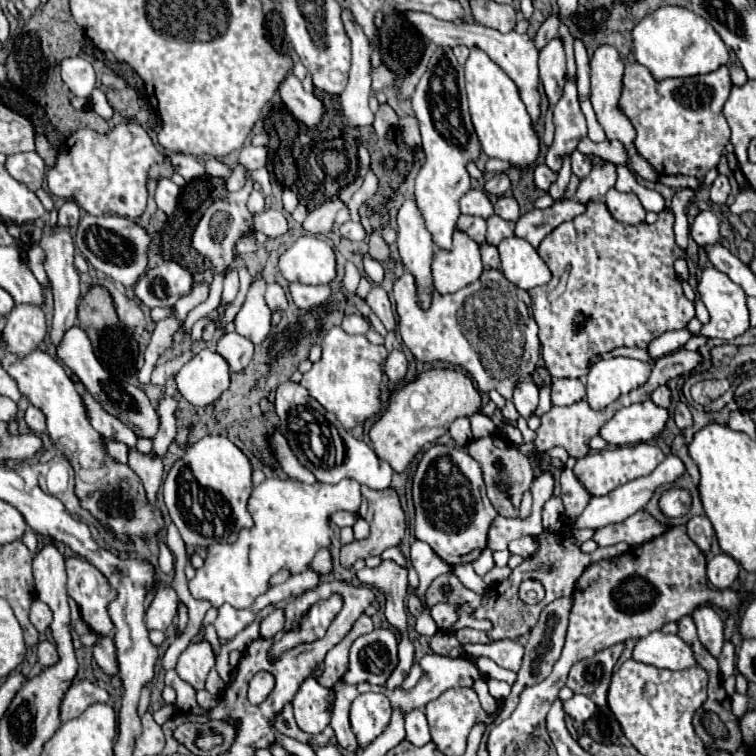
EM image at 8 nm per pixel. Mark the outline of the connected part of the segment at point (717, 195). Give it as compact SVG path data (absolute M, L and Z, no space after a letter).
M720 174L720 176L714 180L714 184L710 186L710 200L712 200L714 204L726 204L728 194L730 194L730 180L728 180L724 174Z

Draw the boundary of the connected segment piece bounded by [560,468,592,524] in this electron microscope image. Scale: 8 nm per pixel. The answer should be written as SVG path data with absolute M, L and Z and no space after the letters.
M568 468L562 470L560 486L562 486L564 508L566 508L564 522L566 522L566 524L574 524L574 518L578 518L578 514L582 514L582 510L588 506L588 502L590 502L592 496L590 496L588 490L582 486L582 482L574 476L574 472L568 470Z

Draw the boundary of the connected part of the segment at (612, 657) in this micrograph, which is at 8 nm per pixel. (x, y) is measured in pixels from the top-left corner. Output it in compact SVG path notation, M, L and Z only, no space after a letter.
M618 644L618 646L610 646L610 648L594 654L592 658L580 660L578 664L572 666L566 686L572 692L592 698L598 706L604 706L608 688L610 688L612 670L614 670L614 664L618 662L622 650L624 650L624 644Z

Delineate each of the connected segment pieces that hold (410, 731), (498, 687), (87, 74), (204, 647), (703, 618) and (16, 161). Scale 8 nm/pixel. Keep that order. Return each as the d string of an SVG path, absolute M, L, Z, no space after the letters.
M418 708L416 712L410 710L406 712L406 740L410 740L414 746L422 746L430 742L430 732L428 732L428 722L424 712Z
M488 680L488 688L490 688L490 694L496 698L496 700L502 700L508 696L510 692L510 686L506 682L500 682L500 680Z
M66 58L60 64L62 80L74 96L90 96L96 88L96 74L90 62L82 58Z
M204 638L200 642L190 644L178 658L178 676L190 682L196 690L204 688L204 680L208 672L214 668L214 650L210 642Z
M704 604L704 606L698 606L694 612L692 612L692 618L694 618L694 624L698 628L698 638L700 642L710 650L712 656L720 656L722 652L722 630L724 630L724 624L722 624L722 618L718 616L718 612Z
M22 152L22 154L8 156L6 168L12 178L16 178L18 182L24 182L34 192L44 182L46 166L44 166L44 160L38 156L38 152Z

